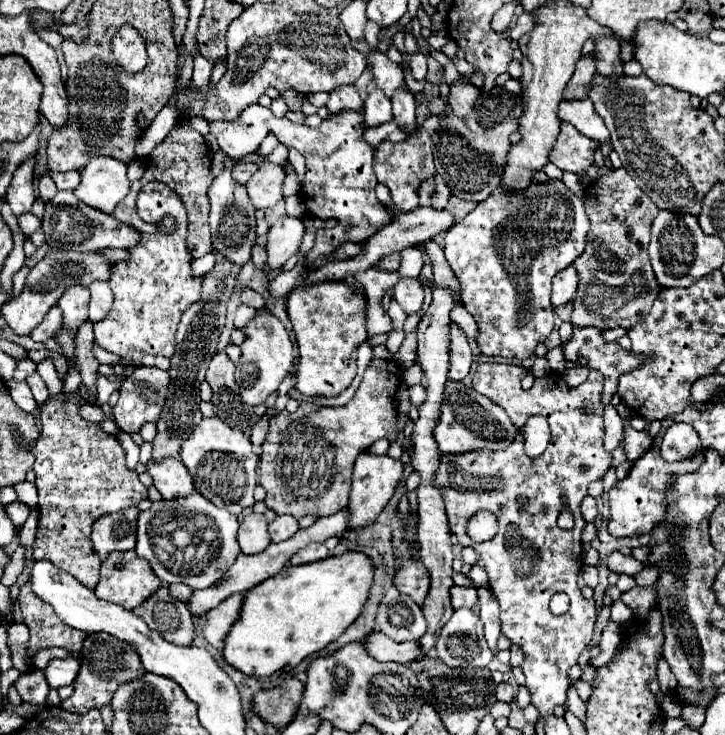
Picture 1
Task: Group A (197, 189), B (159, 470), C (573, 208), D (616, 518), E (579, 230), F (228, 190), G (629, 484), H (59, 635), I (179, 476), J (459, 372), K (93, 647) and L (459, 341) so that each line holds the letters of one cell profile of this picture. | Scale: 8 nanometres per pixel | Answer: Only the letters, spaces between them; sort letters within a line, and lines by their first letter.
A
B I
C E
D G
F
H
J L
K

